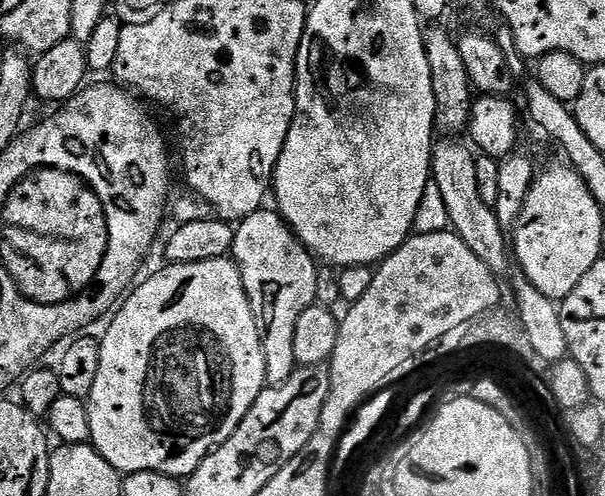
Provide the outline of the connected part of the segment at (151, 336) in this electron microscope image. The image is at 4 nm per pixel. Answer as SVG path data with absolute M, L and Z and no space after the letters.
M230 256L205 259L201 263L181 263L180 265L168 263L160 274L153 276L148 281L140 280L126 294L125 300L118 306L110 321L111 326L104 331L103 337L101 336L99 341L101 364L97 366L97 380L93 382L93 391L85 399L89 427L91 428L90 444L114 469L118 469L120 474L153 471L161 475L186 479L191 476L193 471L197 471L199 464L214 449L224 445L229 439L229 435L233 435L233 431L237 431L241 419L245 419L249 407L253 407L257 395L261 395L267 385L265 351L253 315L253 307L249 303L249 295L245 291L245 283L241 279L239 266Z

